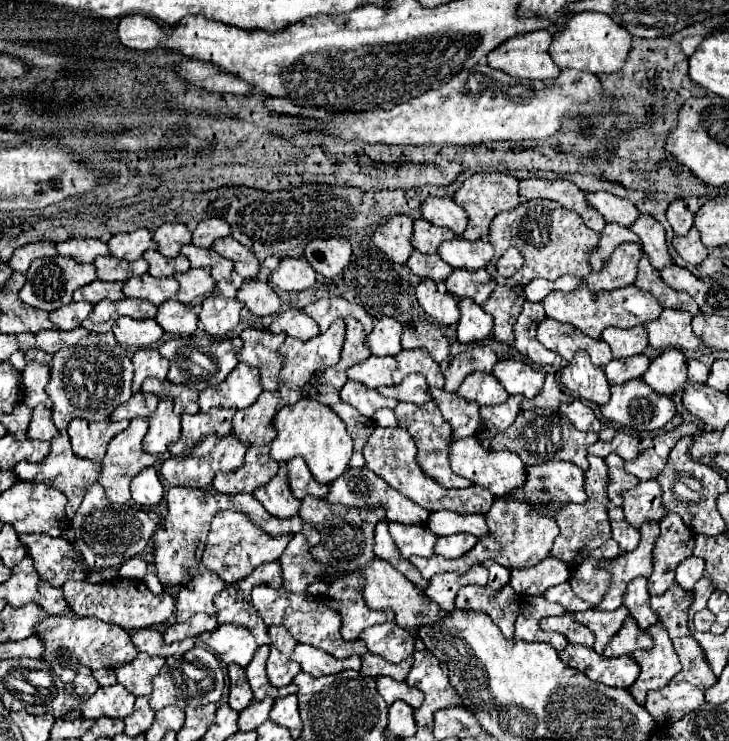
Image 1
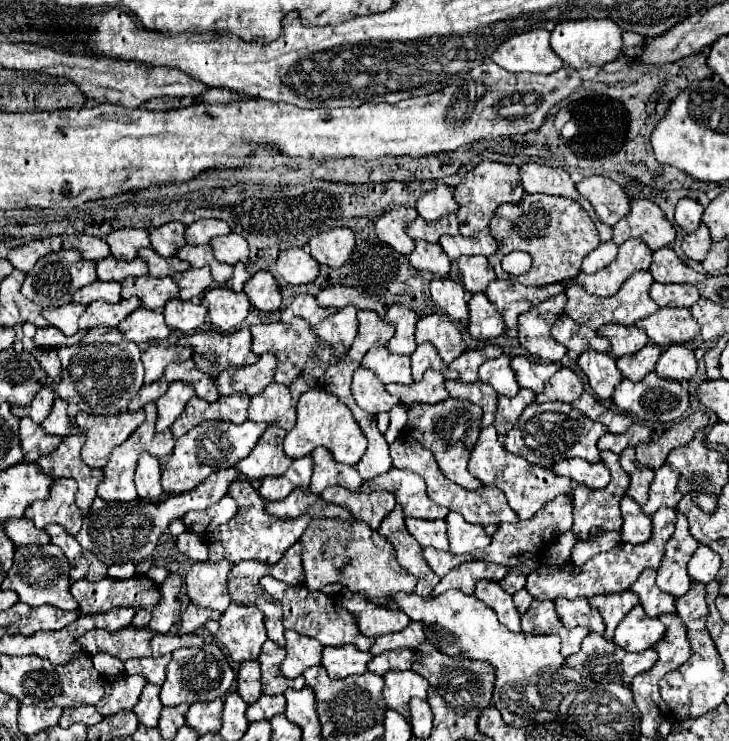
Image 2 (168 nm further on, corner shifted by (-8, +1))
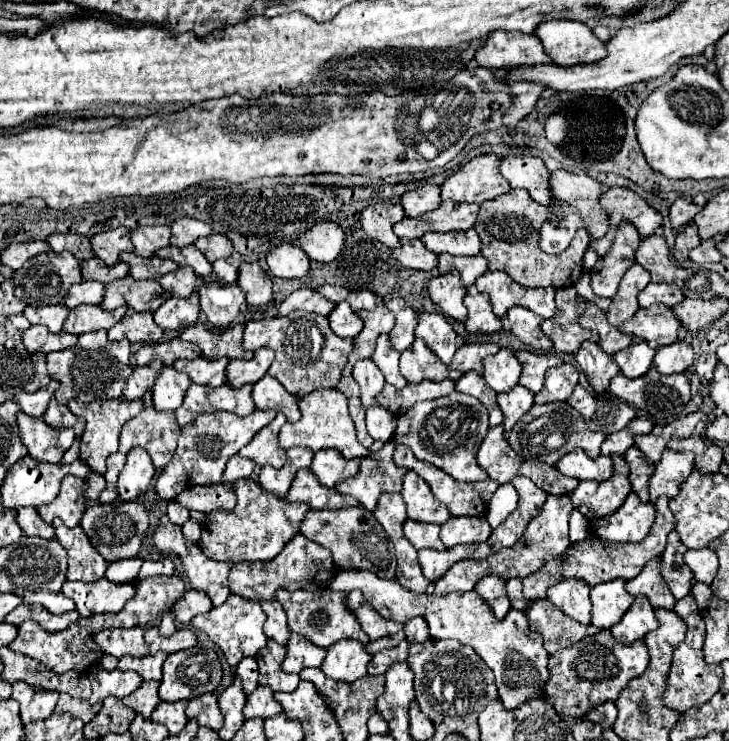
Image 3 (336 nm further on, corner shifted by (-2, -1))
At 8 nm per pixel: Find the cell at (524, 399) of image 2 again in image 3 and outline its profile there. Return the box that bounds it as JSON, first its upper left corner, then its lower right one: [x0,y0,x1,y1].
[498,385,534,435]

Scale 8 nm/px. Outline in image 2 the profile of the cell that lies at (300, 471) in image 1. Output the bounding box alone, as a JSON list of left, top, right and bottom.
[310,447,364,495]

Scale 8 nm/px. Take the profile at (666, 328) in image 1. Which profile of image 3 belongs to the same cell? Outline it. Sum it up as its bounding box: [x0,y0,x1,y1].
[618,305,680,347]

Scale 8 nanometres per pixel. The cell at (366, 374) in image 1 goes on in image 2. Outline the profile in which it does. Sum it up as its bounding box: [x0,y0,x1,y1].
[362,345,410,385]

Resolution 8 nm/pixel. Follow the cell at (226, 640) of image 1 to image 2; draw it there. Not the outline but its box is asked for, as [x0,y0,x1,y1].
[206,603,264,661]

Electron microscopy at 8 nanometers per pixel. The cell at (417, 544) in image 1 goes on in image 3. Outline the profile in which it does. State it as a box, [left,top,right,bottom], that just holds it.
[404,519,444,549]

